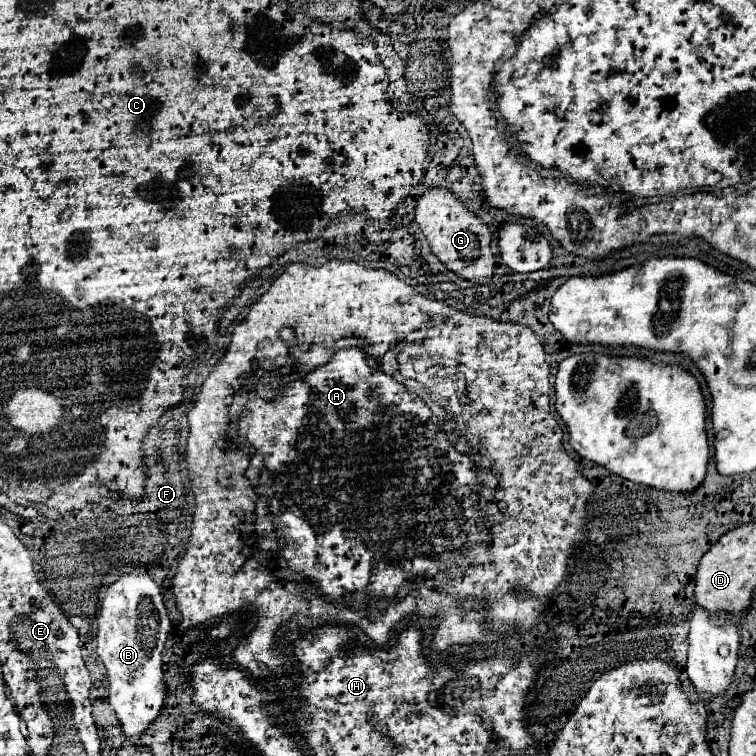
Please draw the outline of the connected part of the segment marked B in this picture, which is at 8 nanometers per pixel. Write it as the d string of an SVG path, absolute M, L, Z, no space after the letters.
M125 573L115 583L107 587L101 611L97 615L97 655L107 667L109 679L109 701L123 725L123 733L131 741L139 741L141 733L149 727L149 723L159 715L165 699L165 683L161 669L161 651L171 631L171 619L163 605L161 587L147 573Z

